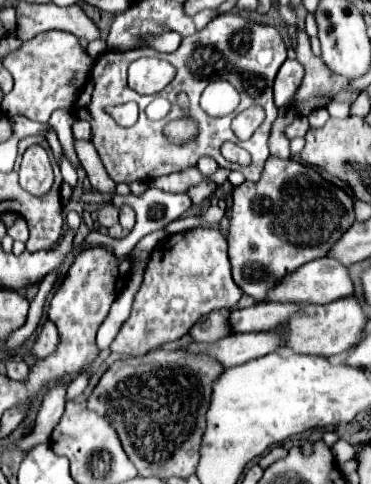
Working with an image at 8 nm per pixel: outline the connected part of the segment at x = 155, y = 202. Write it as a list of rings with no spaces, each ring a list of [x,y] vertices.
[[[149,187],[141,197],[127,195],[127,197],[117,197],[115,201],[117,201],[115,205],[131,205],[131,207],[137,211],[137,223],[135,223],[135,229],[133,229],[127,237],[123,237],[123,239],[113,239],[108,235],[99,233],[97,230],[93,230],[87,235],[84,242],[88,246],[111,246],[113,247],[113,253],[115,253],[117,257],[125,257],[125,255],[129,255],[131,249],[137,245],[137,241],[141,241],[147,233],[167,227],[171,221],[175,221],[175,219],[179,219],[183,213],[187,213],[187,211],[191,209],[191,205],[193,205],[187,193],[161,193],[159,189],[153,189],[153,187]]]

